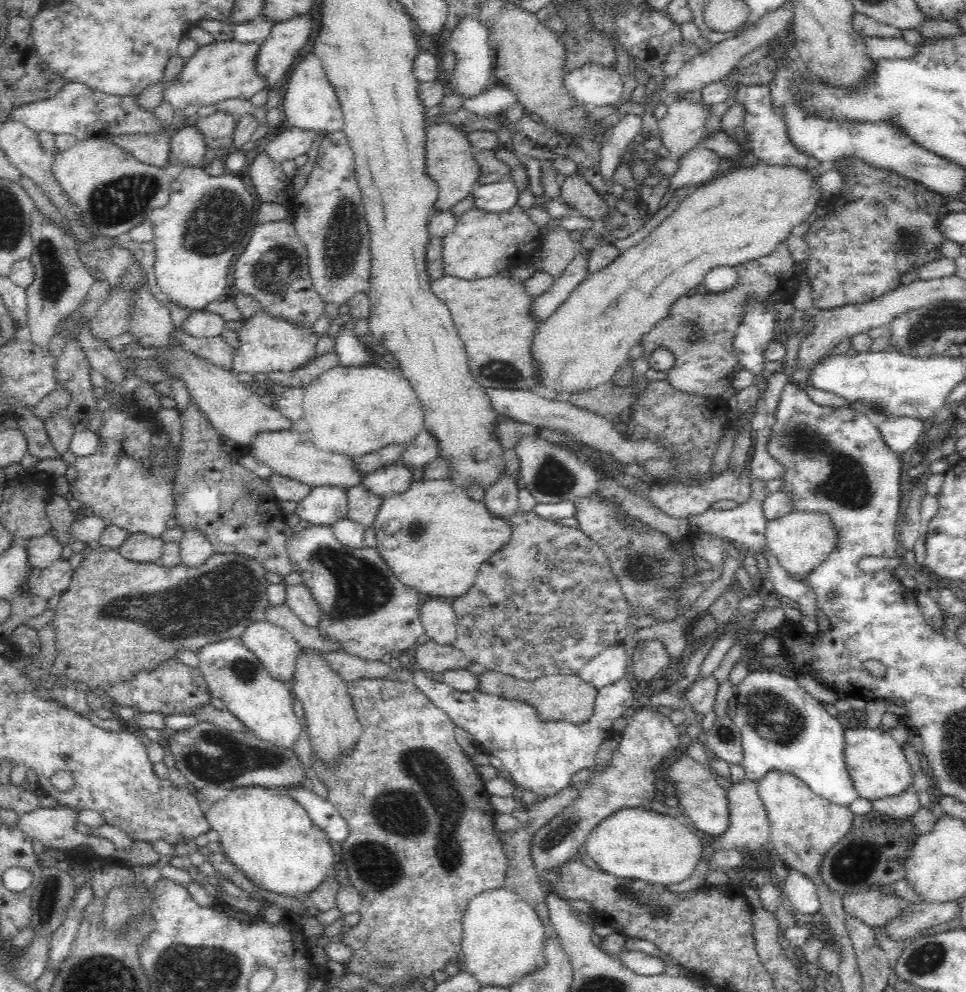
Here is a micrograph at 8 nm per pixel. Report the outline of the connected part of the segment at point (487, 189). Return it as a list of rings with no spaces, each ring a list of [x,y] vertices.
[[[509,179],[490,184],[477,184],[469,195],[473,200],[473,208],[484,212],[506,212],[516,206],[518,190]]]

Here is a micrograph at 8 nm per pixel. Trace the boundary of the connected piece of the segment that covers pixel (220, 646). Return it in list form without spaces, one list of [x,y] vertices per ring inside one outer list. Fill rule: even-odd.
[[[240,637],[206,644],[198,650],[197,655],[197,669],[204,677],[209,692],[222,700],[224,708],[230,711],[248,732],[270,746],[293,750],[294,744],[304,731],[304,723],[292,711],[295,698],[289,684],[272,676],[258,661],[258,657],[242,645]]]

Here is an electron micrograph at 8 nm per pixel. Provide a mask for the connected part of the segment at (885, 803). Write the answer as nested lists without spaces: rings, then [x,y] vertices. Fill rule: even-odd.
[[[914,783],[906,787],[902,794],[870,801],[871,810],[881,812],[894,819],[910,818],[920,806]]]

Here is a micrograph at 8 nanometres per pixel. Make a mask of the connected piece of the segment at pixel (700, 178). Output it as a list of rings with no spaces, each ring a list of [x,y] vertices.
[[[708,148],[690,150],[678,161],[678,170],[669,180],[668,190],[662,196],[660,206],[672,198],[673,192],[685,186],[702,186],[721,172],[721,158]]]

